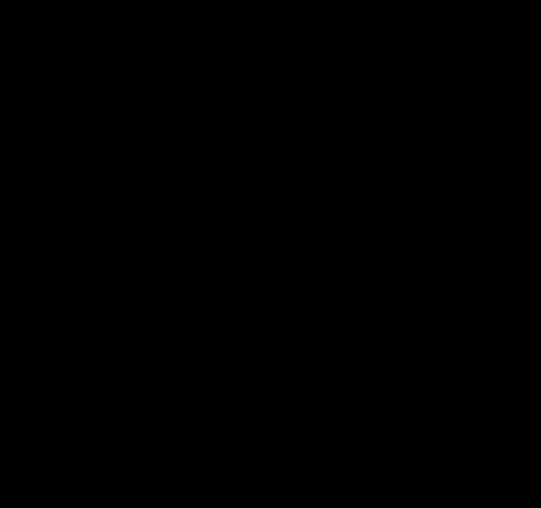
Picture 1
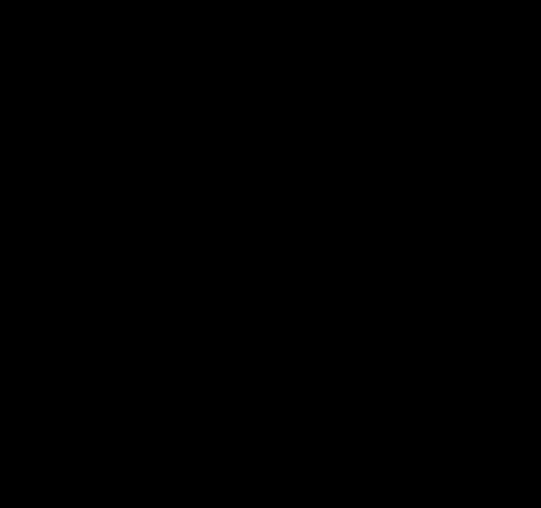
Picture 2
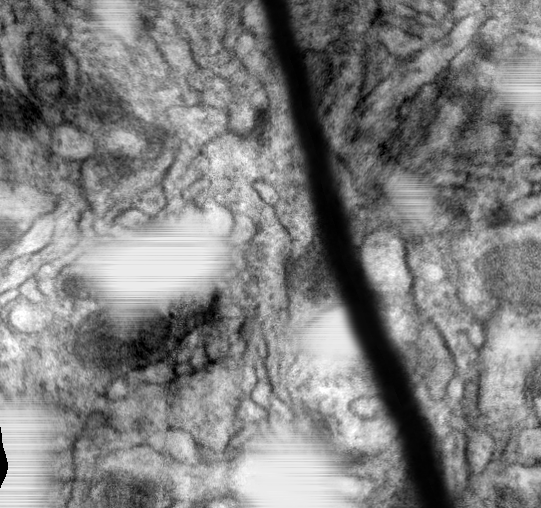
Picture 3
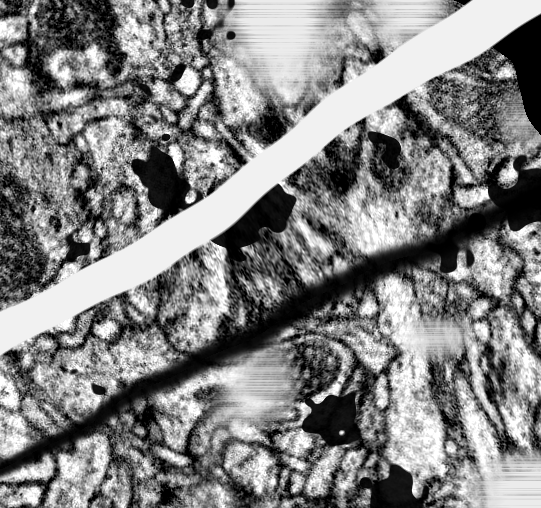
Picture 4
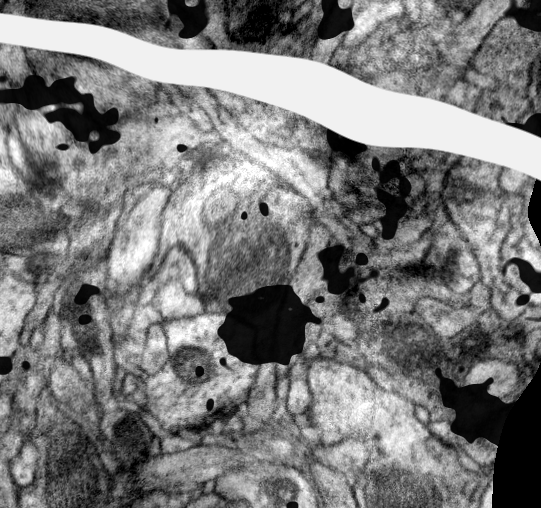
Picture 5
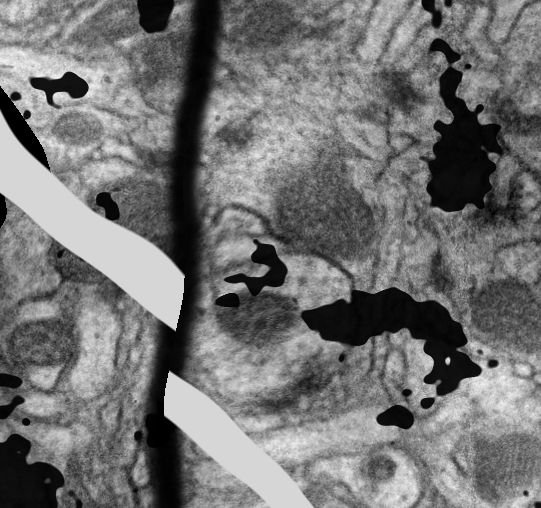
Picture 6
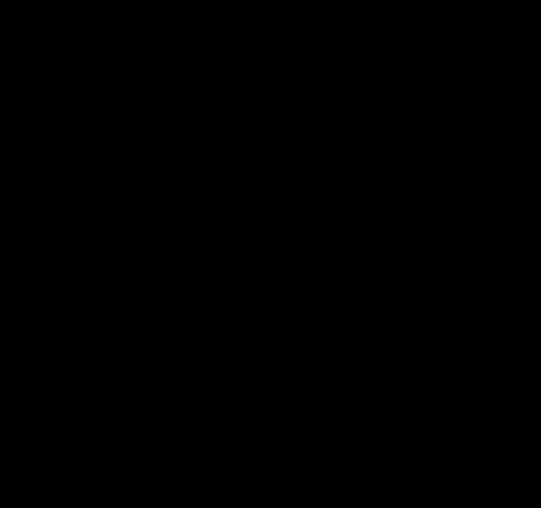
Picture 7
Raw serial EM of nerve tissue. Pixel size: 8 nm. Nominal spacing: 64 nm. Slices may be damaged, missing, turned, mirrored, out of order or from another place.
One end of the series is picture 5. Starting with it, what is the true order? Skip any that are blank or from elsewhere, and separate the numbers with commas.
5, 6, 3, 4

